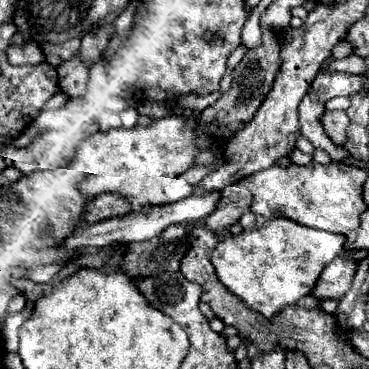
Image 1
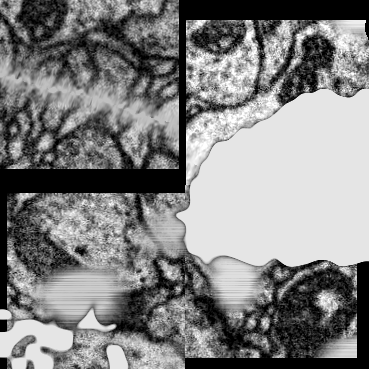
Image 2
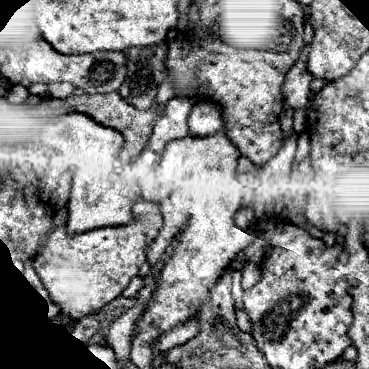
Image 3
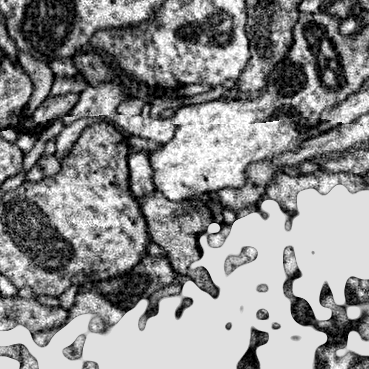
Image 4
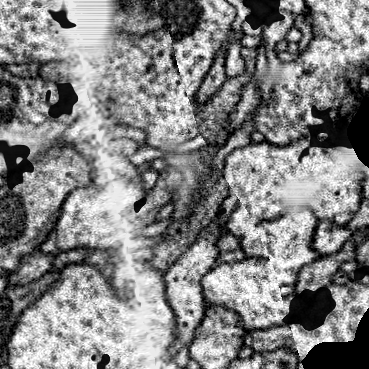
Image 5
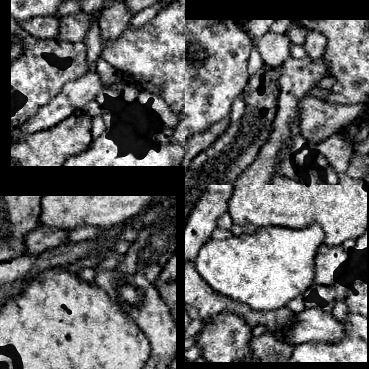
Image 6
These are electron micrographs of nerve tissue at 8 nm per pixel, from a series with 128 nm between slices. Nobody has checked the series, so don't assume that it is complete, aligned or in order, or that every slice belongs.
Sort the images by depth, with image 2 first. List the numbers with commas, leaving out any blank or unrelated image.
2, 4, 3, 1, 6, 5

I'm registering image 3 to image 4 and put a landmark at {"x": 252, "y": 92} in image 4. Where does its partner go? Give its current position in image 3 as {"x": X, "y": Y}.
{"x": 212, "y": 313}

